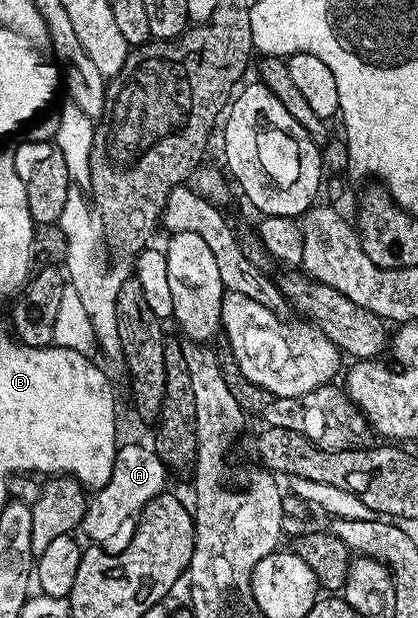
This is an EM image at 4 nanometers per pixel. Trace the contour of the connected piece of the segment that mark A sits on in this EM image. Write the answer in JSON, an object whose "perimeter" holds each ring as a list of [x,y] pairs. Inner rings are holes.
{"perimeter":[[[123,443],[114,459],[112,478],[108,478],[106,485],[89,497],[80,532],[90,539],[93,547],[103,548],[105,552],[123,552],[128,542],[132,542],[134,526],[144,506],[148,506],[148,502],[152,502],[152,498],[161,492],[167,491],[166,475],[166,463],[155,454],[153,447]]]}

